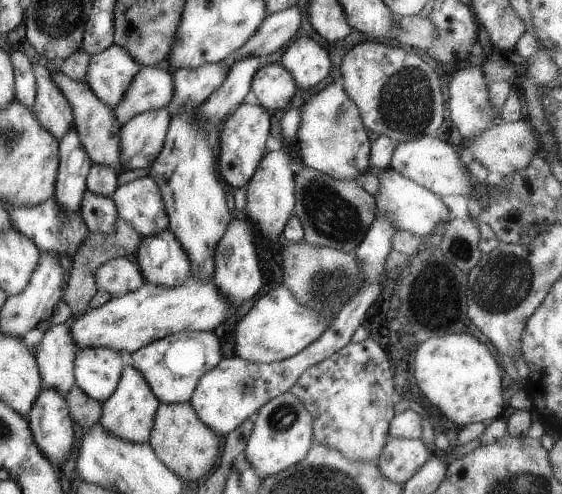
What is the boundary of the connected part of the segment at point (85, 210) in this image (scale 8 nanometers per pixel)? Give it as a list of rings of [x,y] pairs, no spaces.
[[[86,190],[82,195],[79,211],[88,232],[108,235],[114,231],[117,212],[110,197],[94,195]]]

